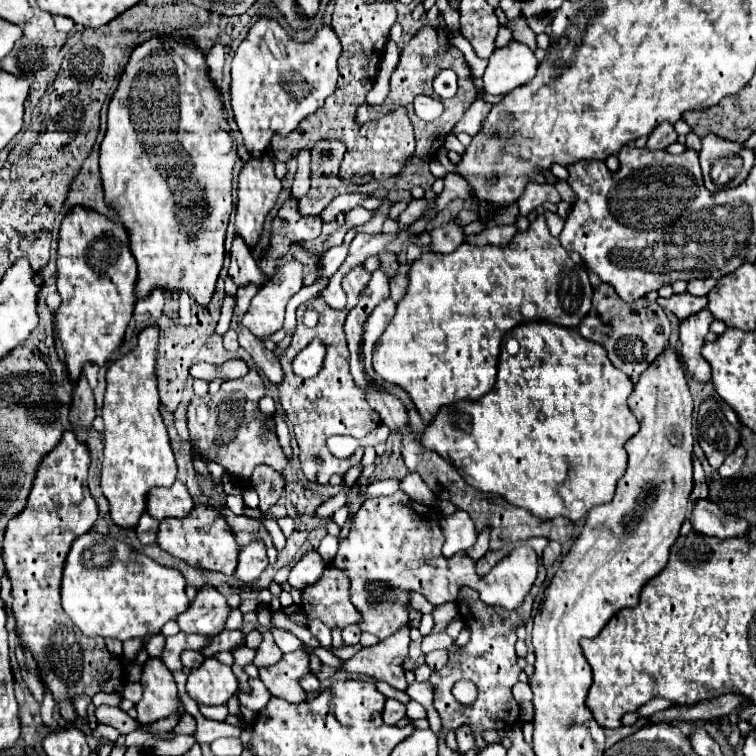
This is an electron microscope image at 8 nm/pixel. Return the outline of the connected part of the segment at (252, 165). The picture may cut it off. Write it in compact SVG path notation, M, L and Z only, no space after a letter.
M264 153L264 157L250 159L244 163L238 175L238 207L236 207L236 233L244 237L244 241L252 247L262 231L262 223L268 215L268 211L274 207L278 193L282 189L280 179L274 175L274 157L272 153Z

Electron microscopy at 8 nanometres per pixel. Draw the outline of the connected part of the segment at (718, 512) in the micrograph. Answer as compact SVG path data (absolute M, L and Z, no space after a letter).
M710 499L692 501L690 523L694 531L716 537L734 537L734 535L744 535L748 531L744 519L724 515L722 509Z

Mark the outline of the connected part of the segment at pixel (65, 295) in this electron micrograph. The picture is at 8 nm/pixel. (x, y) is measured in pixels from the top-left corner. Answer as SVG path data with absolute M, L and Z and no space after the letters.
M76 205L68 211L60 225L58 233L58 293L62 297L62 305L56 313L56 331L64 349L64 363L70 373L70 377L76 381L82 373L84 363L96 363L104 365L112 353L120 347L126 327L132 319L134 303L136 303L136 259L132 257L132 251L128 249L128 231L120 221L114 221L108 215L102 215L94 209Z

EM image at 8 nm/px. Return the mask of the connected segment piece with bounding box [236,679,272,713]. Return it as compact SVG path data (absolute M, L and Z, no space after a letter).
M250 679L248 681L252 693L244 693L244 691L238 691L236 693L236 699L238 699L238 705L240 707L246 707L254 713L260 713L260 709L264 709L264 705L270 701L270 693L268 689L264 689L264 683L260 679Z

